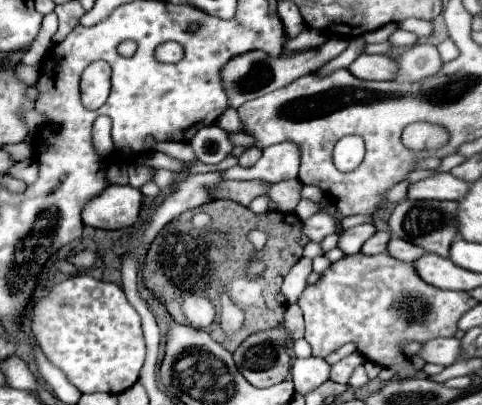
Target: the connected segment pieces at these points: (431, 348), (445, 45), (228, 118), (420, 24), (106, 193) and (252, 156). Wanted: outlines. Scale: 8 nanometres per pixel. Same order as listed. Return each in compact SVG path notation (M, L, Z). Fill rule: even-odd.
M433 338L433 340L427 340L425 344L421 344L419 356L425 362L451 366L459 358L459 352L461 352L459 346L461 344L457 338Z
M445 40L445 42L441 42L437 48L439 48L441 58L443 58L445 62L455 60L455 58L457 58L457 54L459 54L459 48L455 46L455 42L453 42L453 40Z
M228 108L216 124L227 132L243 132L243 124L237 119L237 110L233 108Z
M411 18L411 20L403 20L401 24L397 24L401 30L407 30L407 32L413 32L413 34L417 34L419 38L425 38L425 36L429 36L431 34L431 22L425 22L425 20L415 20L415 18Z
M107 186L93 196L83 212L83 224L105 230L119 230L131 226L139 216L141 192L131 186Z
M249 148L249 150L245 150L245 154L241 154L241 156L239 156L239 166L249 168L249 166L253 166L259 158L261 158L261 150Z

